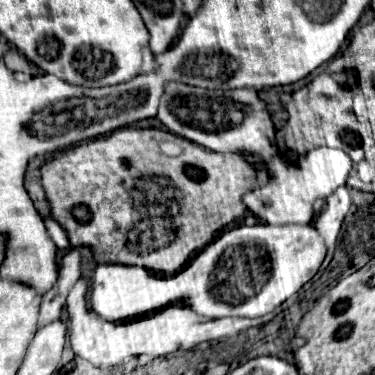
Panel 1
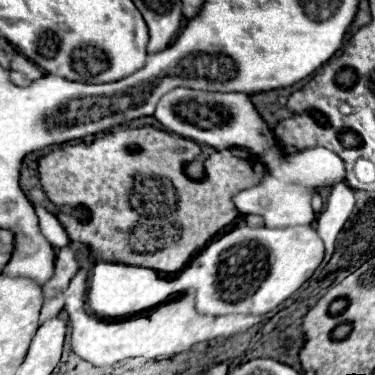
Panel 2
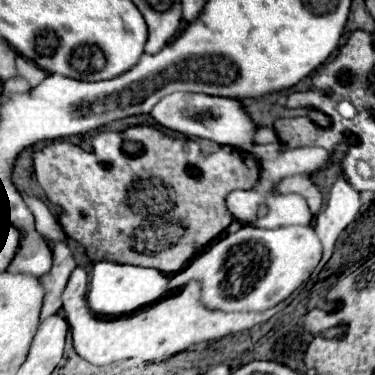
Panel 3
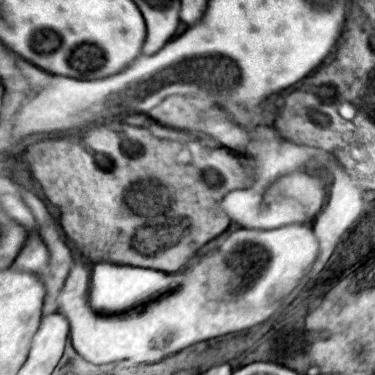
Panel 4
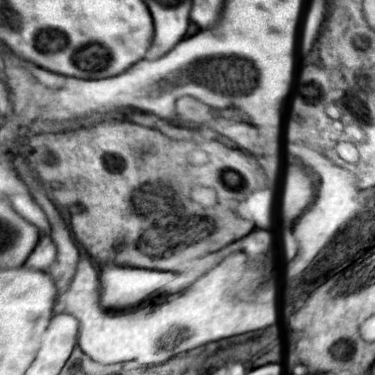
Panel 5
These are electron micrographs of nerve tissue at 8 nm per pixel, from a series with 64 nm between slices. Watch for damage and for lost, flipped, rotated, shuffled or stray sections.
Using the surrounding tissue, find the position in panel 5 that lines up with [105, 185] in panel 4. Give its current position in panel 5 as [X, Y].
[113, 185]

